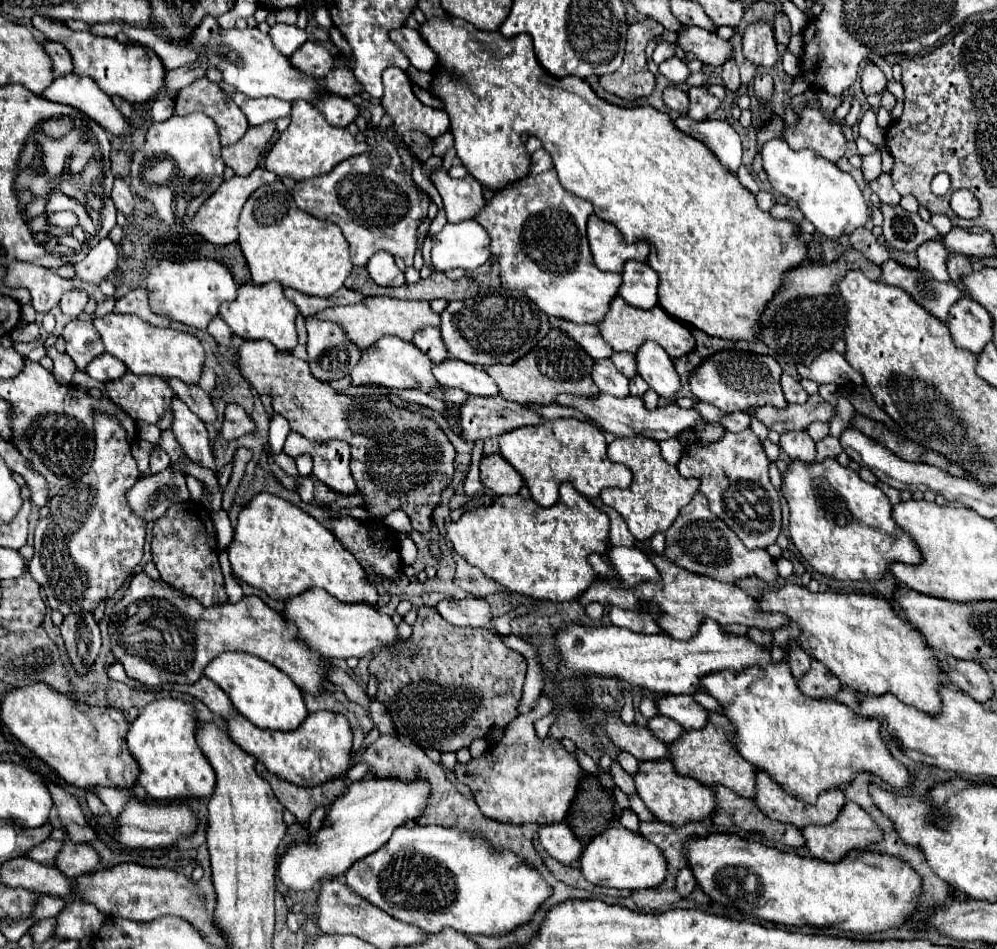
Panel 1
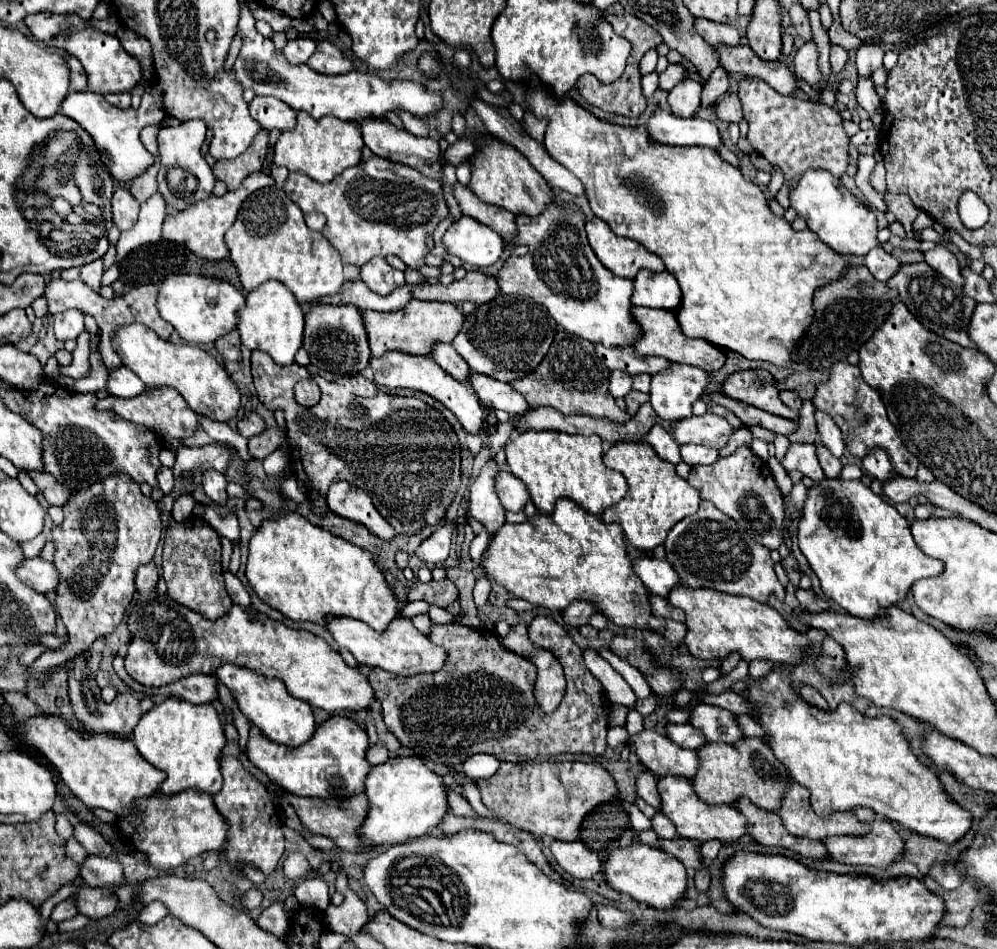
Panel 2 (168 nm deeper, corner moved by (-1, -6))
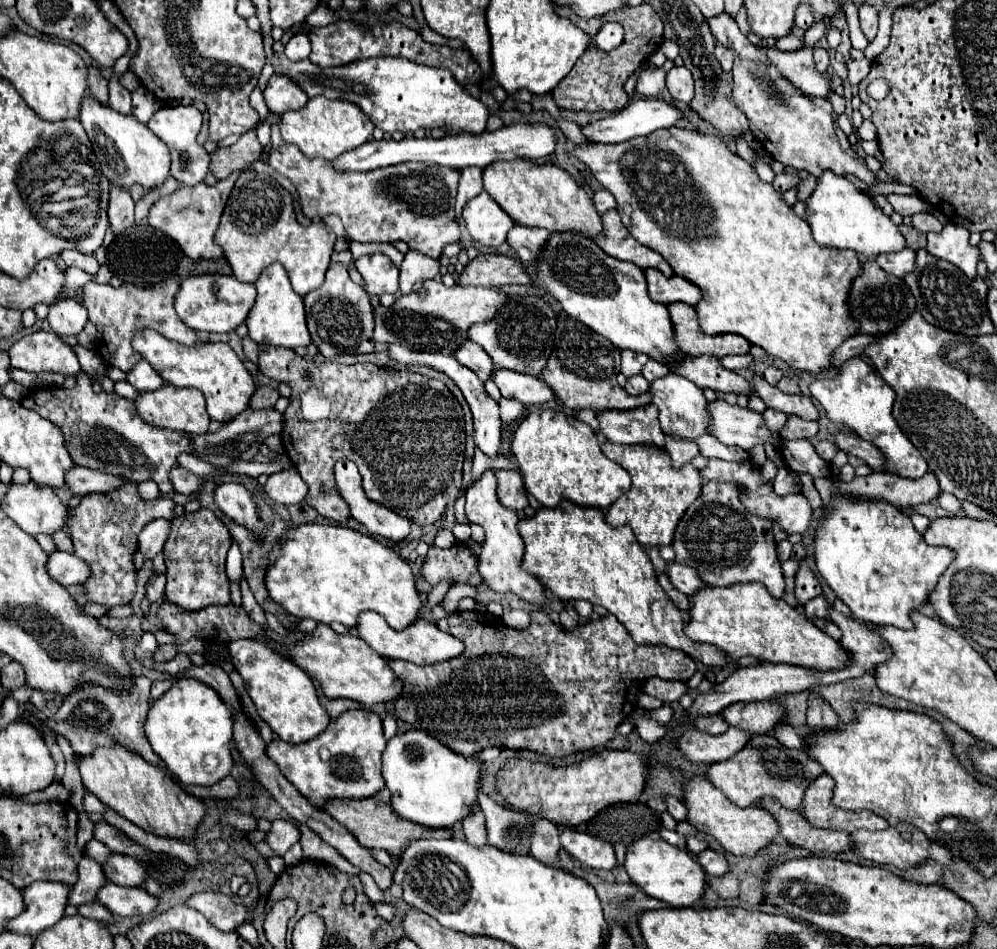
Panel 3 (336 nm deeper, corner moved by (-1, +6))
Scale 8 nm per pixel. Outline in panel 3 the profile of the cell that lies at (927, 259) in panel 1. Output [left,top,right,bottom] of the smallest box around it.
[927,223,979,277]

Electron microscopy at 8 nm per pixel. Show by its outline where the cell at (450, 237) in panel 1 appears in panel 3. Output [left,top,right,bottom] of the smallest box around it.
[463,191,513,247]

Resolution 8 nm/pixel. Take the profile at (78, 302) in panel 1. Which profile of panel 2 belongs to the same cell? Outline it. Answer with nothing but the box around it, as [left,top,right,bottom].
[53,309,83,343]

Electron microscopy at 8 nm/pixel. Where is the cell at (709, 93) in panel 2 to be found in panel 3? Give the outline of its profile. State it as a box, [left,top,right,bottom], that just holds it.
[715,45,733,73]

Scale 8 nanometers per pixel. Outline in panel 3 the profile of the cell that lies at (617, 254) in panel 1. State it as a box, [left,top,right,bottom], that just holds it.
[595,211,673,277]

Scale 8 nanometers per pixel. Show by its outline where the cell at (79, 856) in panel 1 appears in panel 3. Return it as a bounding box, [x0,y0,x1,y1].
[103,853,145,887]

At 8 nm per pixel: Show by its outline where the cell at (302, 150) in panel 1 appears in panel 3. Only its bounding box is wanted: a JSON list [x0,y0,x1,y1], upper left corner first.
[281,97,375,161]

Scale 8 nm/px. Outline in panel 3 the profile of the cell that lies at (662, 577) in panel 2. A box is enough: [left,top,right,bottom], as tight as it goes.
[665,563,703,595]

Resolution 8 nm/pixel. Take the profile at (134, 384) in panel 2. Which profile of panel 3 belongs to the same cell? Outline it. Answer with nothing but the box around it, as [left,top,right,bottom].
[127,359,165,391]

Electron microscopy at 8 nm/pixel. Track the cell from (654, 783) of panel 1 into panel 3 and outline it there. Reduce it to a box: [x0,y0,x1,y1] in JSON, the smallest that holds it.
[683,775,777,855]

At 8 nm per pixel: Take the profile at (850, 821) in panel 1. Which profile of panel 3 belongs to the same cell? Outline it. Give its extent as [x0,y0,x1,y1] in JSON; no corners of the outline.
[851,827,929,869]

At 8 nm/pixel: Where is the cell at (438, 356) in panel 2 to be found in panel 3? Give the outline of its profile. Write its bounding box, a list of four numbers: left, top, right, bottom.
[453,341,495,381]

